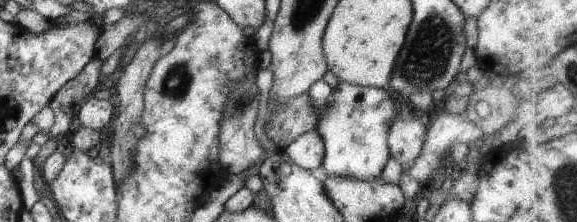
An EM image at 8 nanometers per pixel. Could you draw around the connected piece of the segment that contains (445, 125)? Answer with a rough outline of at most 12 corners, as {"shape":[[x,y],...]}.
{"shape":[[460,114],[426,120],[420,154],[401,165],[423,186],[441,174],[443,152],[483,135]]}

